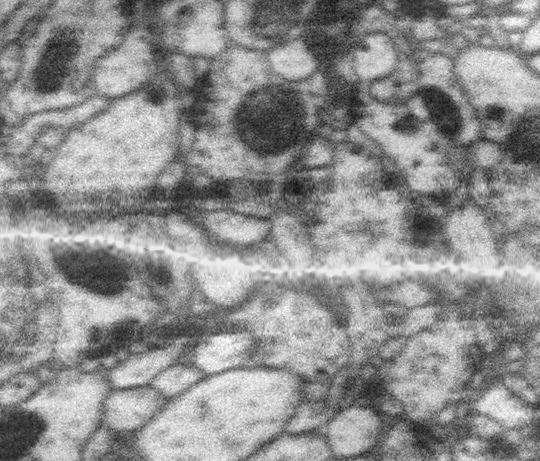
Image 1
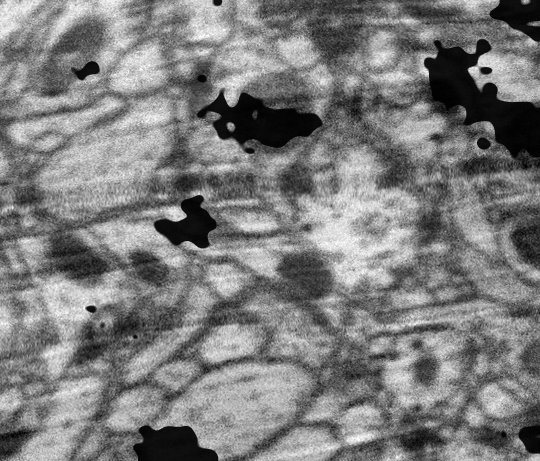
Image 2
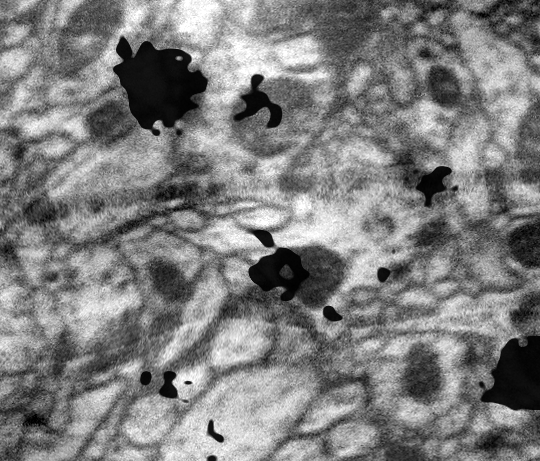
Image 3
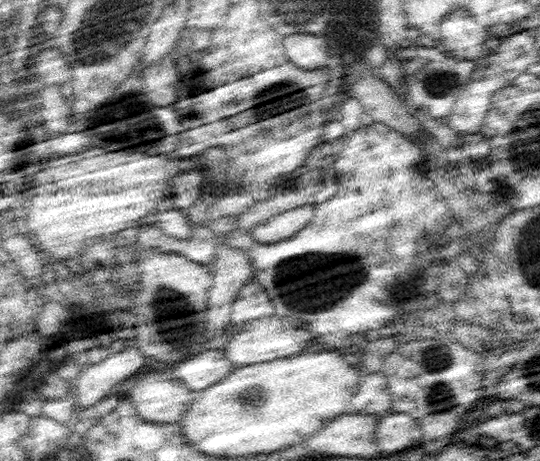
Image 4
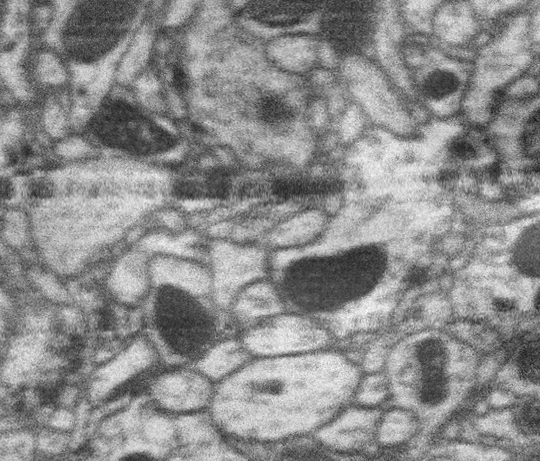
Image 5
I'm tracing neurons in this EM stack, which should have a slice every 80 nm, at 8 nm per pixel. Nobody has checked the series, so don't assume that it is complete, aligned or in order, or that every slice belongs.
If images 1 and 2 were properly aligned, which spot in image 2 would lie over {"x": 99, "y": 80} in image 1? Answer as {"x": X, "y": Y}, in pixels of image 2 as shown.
{"x": 106, "y": 81}

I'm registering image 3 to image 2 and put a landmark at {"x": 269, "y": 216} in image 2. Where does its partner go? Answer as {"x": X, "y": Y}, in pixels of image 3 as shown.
{"x": 270, "y": 214}

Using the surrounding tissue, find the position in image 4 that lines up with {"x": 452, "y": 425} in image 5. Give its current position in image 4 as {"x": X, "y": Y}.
{"x": 462, "y": 431}

